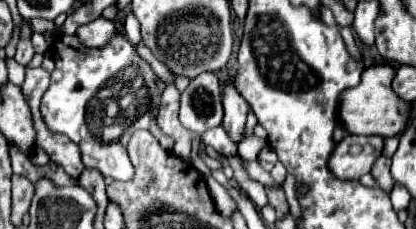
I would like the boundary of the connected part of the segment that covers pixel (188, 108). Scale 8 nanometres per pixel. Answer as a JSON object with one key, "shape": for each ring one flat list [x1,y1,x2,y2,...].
{"shape":[[214,73,198,75,190,81,180,99,180,123,196,133,204,133,222,123,222,91]]}

